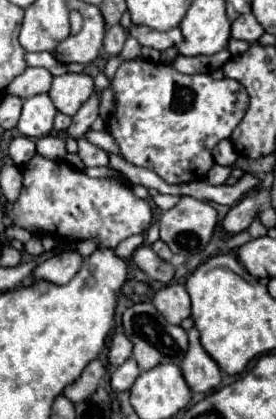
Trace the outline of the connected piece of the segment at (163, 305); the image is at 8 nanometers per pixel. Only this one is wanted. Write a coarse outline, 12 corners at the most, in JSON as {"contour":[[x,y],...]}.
{"contour":[[173,283],[153,295],[157,311],[173,325],[191,315],[185,285]]}

